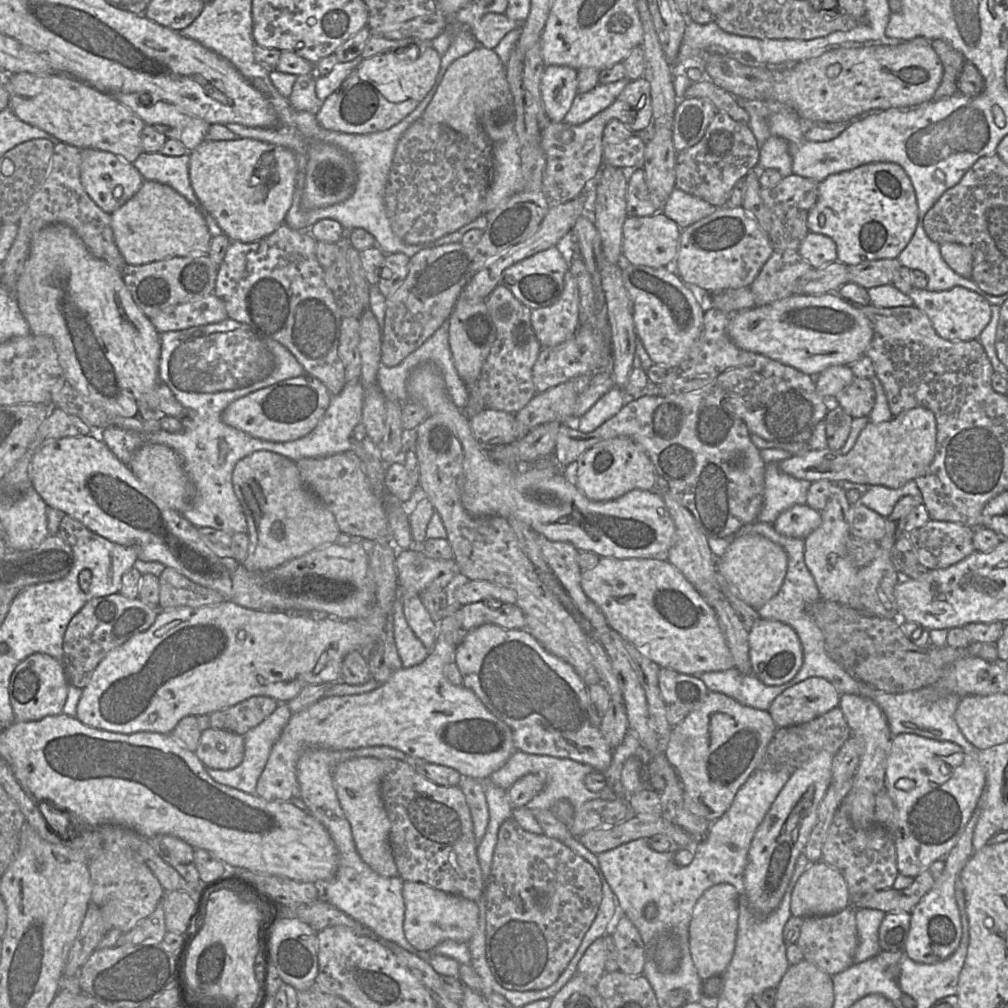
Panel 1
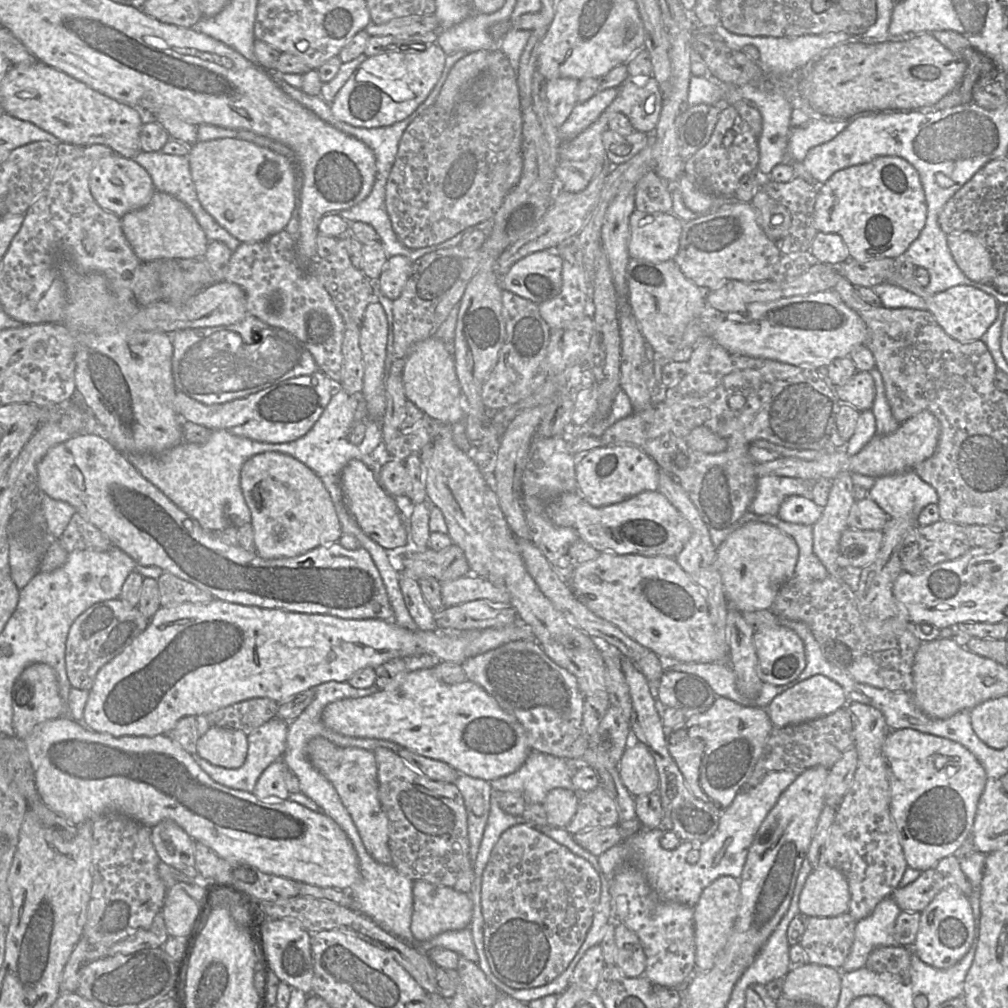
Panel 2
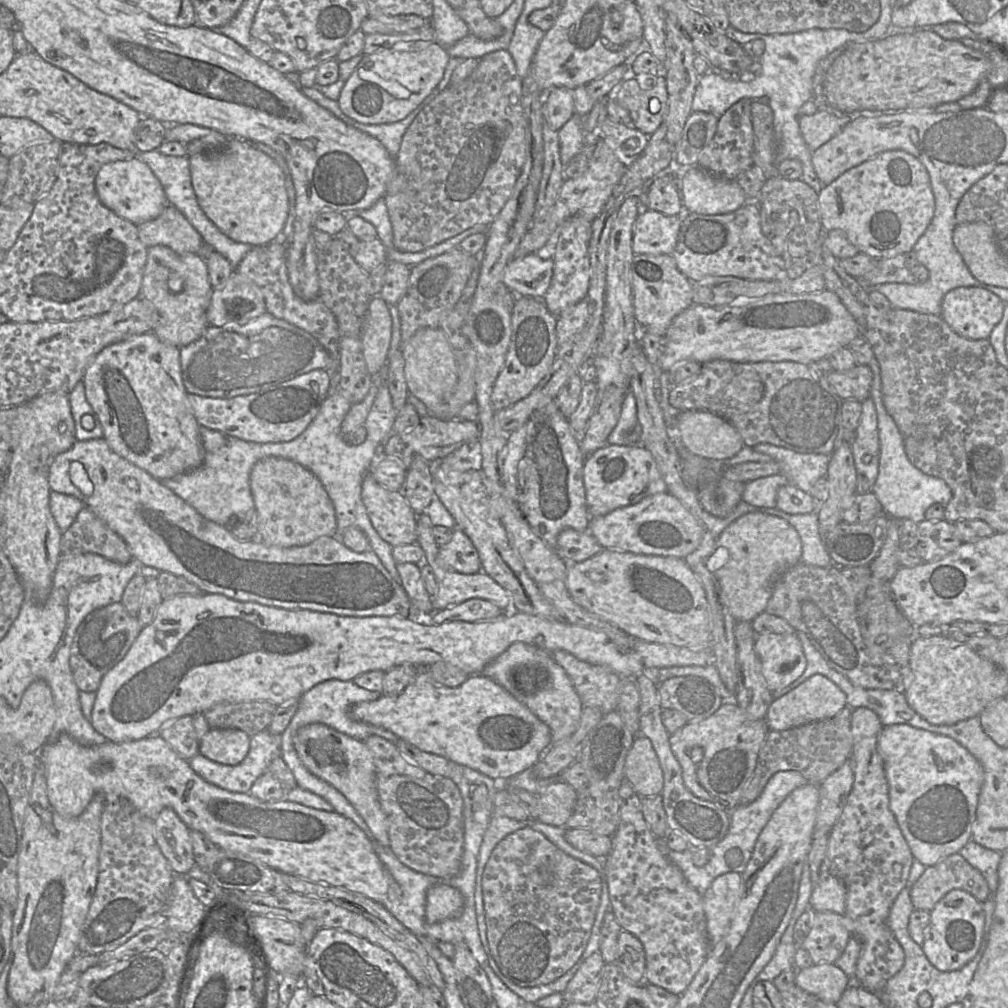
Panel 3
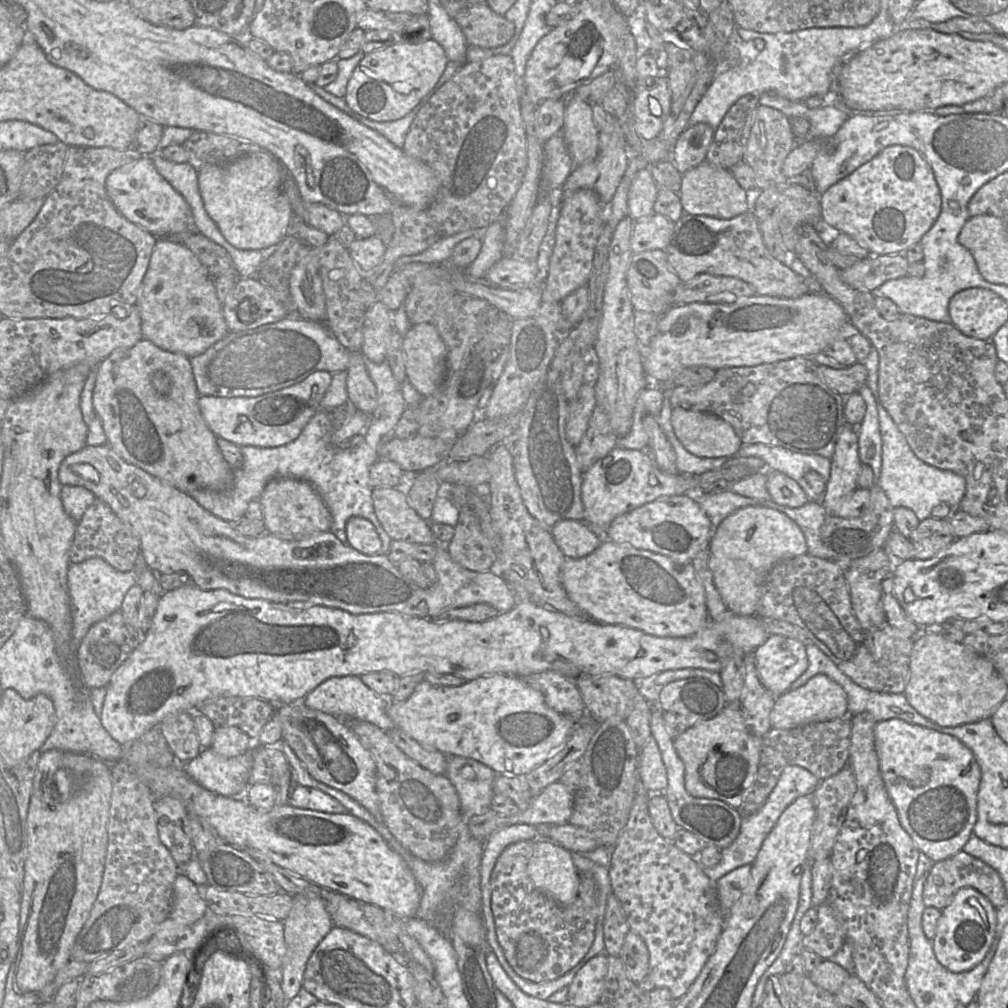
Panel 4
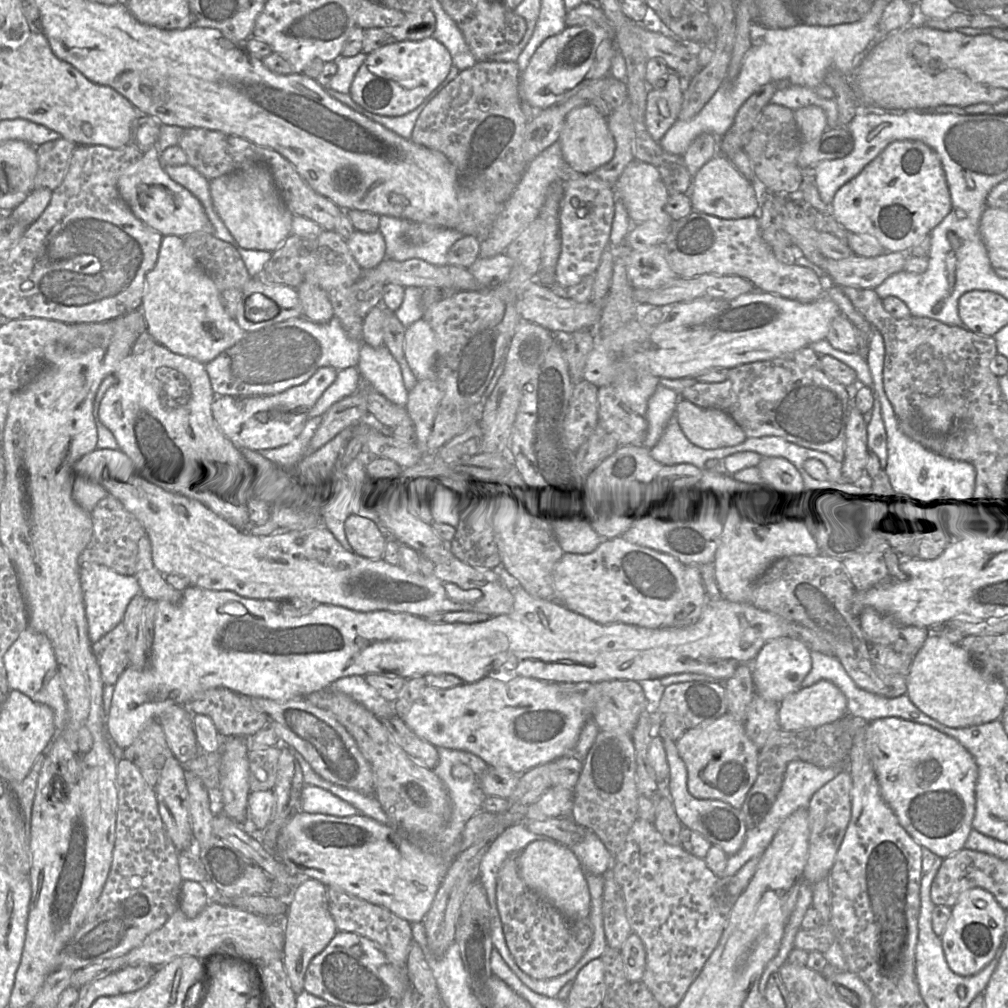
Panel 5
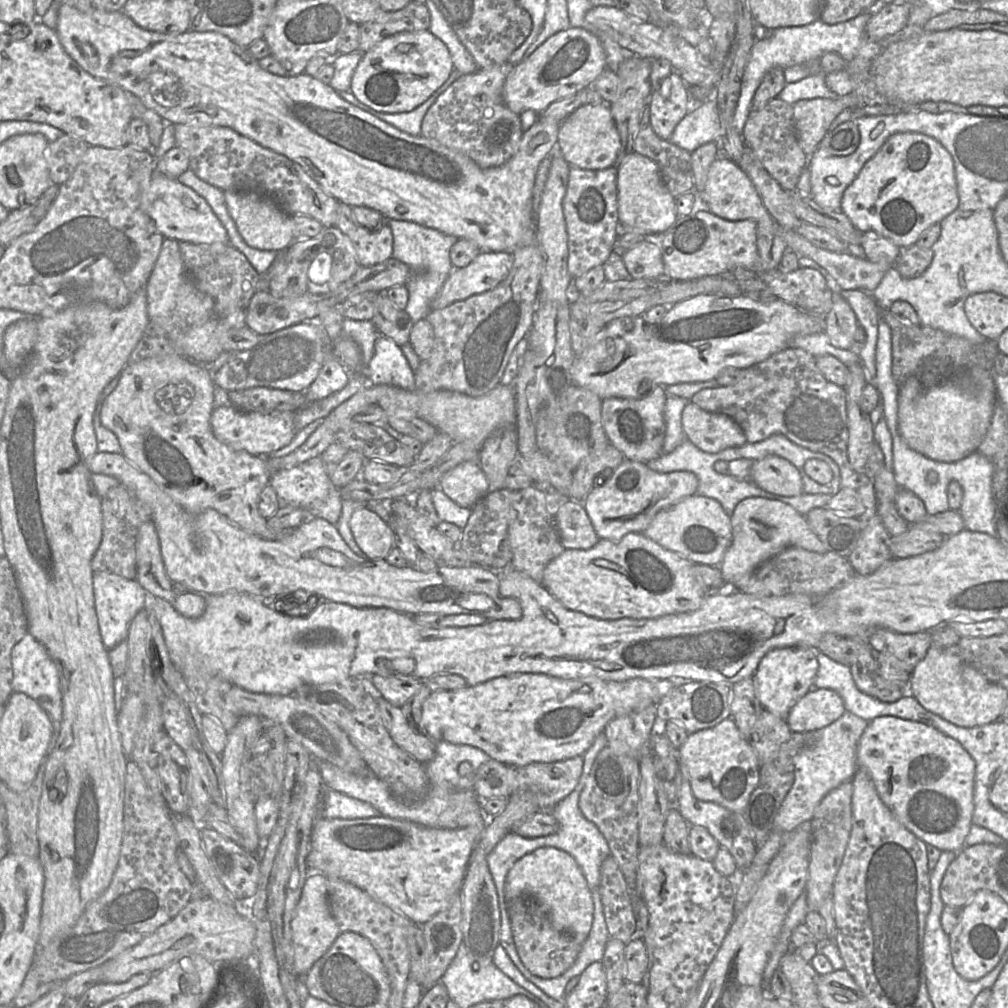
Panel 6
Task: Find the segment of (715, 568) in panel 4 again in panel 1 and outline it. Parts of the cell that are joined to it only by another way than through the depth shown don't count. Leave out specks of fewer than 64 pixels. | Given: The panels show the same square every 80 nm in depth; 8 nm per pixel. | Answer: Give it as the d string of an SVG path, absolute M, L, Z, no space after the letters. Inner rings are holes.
M760 535L733 536L725 553L716 558L716 567L731 591L750 607L758 609L781 588L787 571L788 558L778 544Z

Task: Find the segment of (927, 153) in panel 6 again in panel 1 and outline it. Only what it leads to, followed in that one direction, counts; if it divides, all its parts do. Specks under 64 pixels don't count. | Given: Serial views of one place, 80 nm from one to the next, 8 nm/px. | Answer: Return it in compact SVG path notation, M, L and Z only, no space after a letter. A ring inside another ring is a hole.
M878 162L835 173L818 184L818 198L808 213L809 232L830 237L836 244L837 261L846 266L881 259L895 259L910 242L918 224L918 206L912 183L895 163Z

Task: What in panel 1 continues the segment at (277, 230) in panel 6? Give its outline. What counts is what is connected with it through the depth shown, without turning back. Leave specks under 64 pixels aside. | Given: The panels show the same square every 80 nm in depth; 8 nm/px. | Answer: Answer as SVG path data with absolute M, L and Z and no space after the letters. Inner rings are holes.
M250 138L205 140L189 152L194 193L230 240L252 243L285 221L296 188L297 159L286 147Z

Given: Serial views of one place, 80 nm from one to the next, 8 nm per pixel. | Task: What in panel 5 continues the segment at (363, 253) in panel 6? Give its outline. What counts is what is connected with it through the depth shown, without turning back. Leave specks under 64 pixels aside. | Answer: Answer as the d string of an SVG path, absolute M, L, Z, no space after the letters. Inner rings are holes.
M379 230L373 233L354 231L347 243L362 271L375 268L386 258L386 245Z

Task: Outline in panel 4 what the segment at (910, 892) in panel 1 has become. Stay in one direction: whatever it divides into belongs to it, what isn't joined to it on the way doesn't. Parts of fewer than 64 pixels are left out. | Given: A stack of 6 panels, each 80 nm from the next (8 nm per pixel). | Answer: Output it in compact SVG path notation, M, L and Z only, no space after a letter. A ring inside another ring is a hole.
M960 851L932 865L925 877L922 893L923 903L927 908L943 910L962 888L977 890L995 908L999 908L1007 902L1004 884L998 872L980 859Z

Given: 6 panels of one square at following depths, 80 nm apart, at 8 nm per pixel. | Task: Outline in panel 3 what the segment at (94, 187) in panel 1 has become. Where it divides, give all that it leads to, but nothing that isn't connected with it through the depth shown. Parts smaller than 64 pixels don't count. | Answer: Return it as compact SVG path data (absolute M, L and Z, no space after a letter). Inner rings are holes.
M139 158L103 165L96 176L95 189L103 205L136 225L158 217L169 205L161 183Z

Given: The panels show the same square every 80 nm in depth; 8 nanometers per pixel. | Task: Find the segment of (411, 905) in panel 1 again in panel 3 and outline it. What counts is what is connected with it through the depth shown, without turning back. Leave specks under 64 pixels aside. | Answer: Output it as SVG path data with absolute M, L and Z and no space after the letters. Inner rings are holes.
M437 884L426 894L425 920L433 924L458 916L464 906L461 892L447 884Z

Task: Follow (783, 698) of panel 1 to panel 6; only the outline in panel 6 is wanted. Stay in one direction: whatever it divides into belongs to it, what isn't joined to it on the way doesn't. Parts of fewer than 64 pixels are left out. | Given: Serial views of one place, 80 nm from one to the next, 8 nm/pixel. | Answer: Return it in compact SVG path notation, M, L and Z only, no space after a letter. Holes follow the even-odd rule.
M812 688L789 710L786 723L795 733L824 728L846 711L841 696L827 688Z

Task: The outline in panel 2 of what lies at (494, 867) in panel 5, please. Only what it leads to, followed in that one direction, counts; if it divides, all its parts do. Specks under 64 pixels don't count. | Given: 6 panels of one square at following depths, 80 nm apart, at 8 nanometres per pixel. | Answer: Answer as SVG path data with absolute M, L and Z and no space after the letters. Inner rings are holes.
M497 791L493 792L490 798L490 813L487 825L476 860L473 864L475 877L480 877L480 880L482 880L483 872L487 867L493 848L502 833L511 826L525 823L523 817L510 815L500 807L497 794Z

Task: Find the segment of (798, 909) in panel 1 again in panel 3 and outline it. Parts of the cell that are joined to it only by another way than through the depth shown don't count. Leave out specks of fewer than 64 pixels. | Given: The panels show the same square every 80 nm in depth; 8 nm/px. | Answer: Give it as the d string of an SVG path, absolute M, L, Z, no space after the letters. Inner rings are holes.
M829 874L813 886L810 896L810 909L829 911L836 914L845 912L846 888L842 881Z

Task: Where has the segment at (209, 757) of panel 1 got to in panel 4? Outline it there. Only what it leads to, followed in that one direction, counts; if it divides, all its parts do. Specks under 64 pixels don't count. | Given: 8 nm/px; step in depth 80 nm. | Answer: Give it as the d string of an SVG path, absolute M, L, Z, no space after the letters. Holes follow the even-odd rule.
M236 727L217 728L213 733L210 749L217 754L233 758L252 749L255 740Z

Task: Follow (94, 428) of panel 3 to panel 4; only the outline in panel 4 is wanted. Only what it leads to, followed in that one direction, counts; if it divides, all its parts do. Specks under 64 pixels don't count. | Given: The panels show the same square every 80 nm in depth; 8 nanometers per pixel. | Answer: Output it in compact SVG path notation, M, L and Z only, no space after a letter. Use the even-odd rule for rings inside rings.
M92 370L85 381L80 396L80 408L83 419L88 427L87 445L99 446L107 444L102 422L93 408L93 390L96 380L96 371Z

